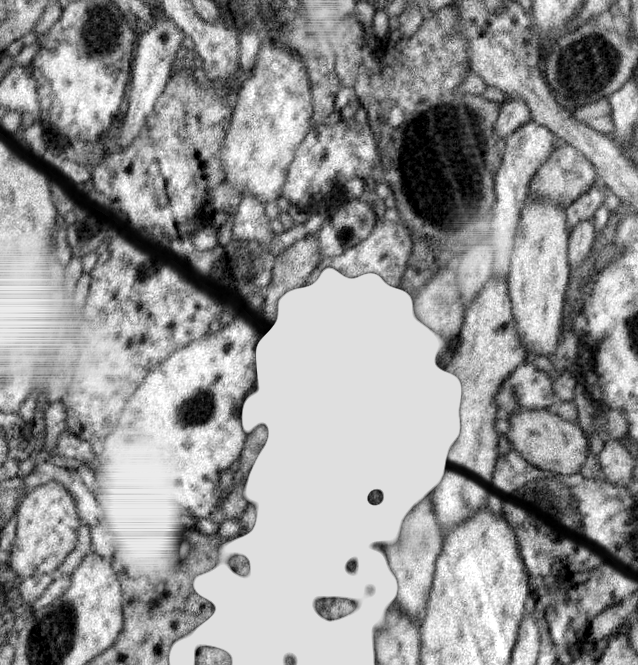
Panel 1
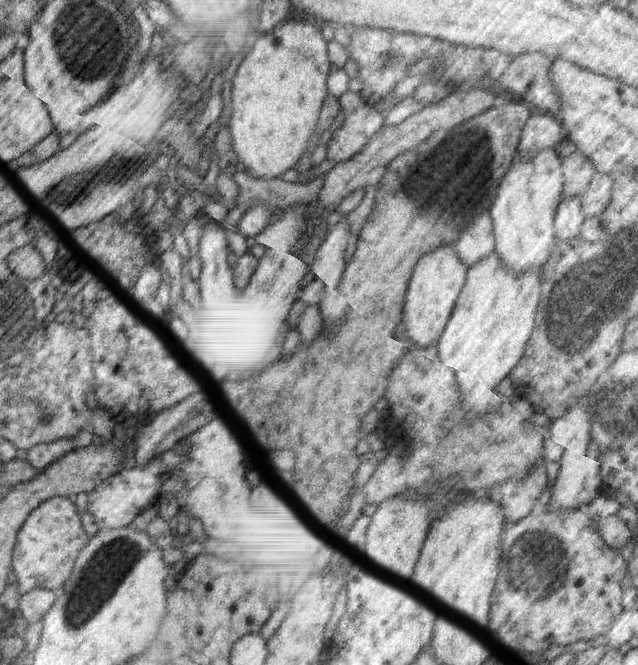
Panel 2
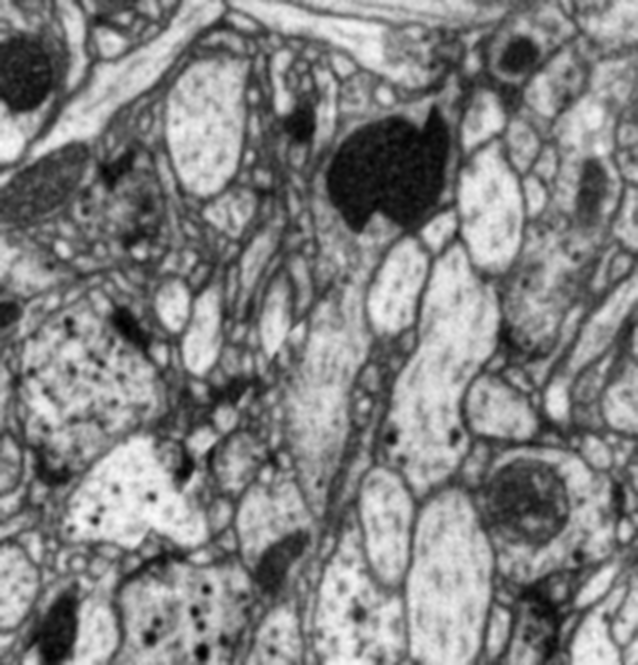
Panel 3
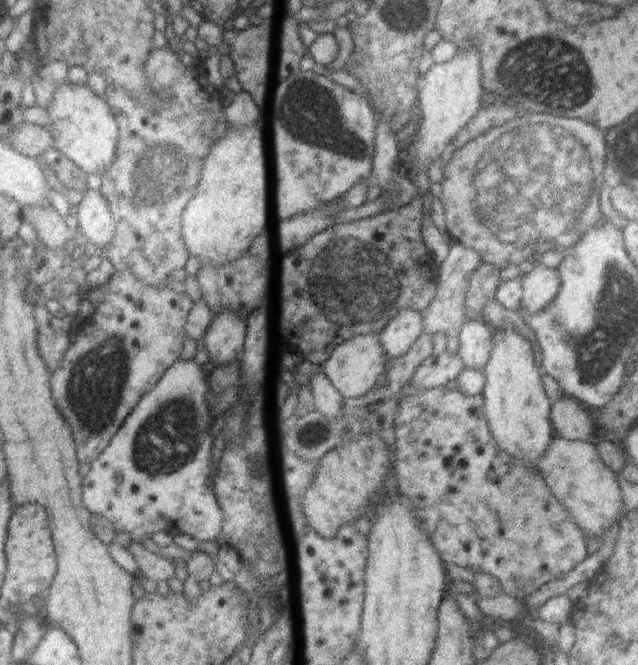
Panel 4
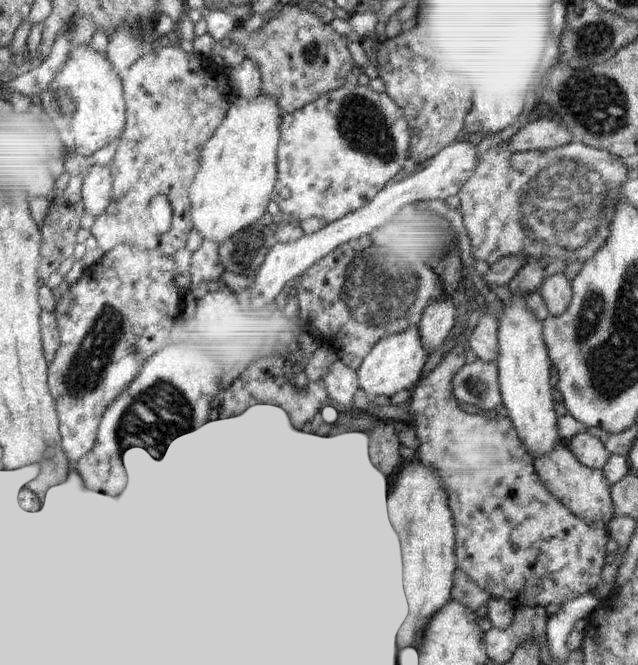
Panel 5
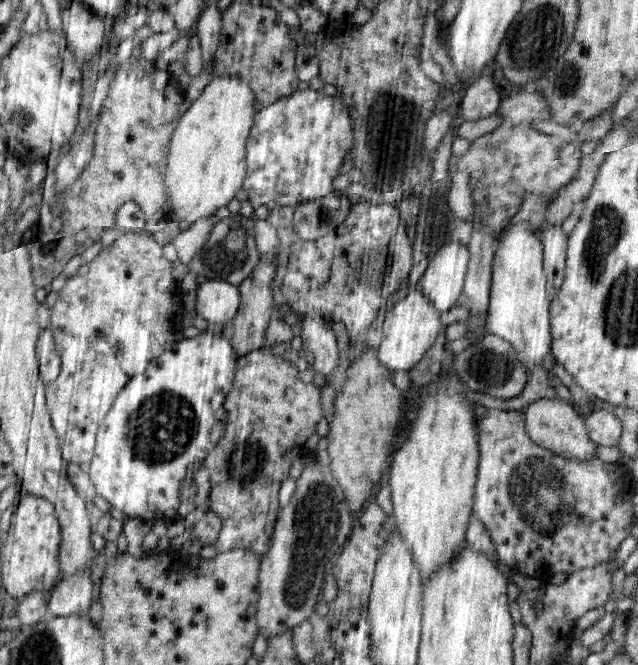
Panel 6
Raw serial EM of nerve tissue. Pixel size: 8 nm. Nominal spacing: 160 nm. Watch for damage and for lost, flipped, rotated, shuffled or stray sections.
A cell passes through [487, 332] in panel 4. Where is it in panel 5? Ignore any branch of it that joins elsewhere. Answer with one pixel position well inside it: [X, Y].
[484, 341]

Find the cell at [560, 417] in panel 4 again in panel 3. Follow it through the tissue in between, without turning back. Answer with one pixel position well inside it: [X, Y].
[595, 450]

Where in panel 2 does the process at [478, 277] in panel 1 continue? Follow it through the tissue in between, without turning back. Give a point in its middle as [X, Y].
[474, 243]

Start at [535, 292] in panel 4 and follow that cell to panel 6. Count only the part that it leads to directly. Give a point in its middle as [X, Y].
[555, 241]

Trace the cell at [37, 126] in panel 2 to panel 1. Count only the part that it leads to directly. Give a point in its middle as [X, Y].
[19, 91]

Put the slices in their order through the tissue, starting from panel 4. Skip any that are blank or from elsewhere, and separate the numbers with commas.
4, 5, 6, 1, 3, 2

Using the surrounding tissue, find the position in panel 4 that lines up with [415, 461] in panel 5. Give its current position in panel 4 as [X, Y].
[391, 449]

